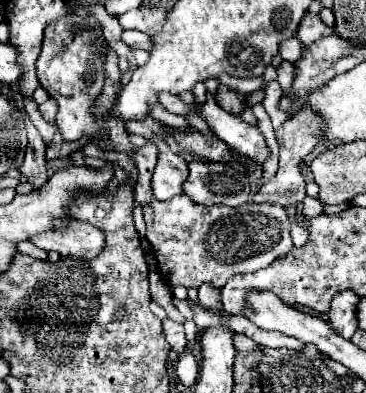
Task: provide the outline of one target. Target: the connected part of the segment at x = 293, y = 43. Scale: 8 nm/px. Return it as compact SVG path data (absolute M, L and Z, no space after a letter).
M295 37L293 39L287 39L287 41L283 41L281 43L281 57L285 59L285 61L289 61L289 63L295 63L295 59L299 59L299 55L303 53L305 49L303 49L303 43L299 43Z

